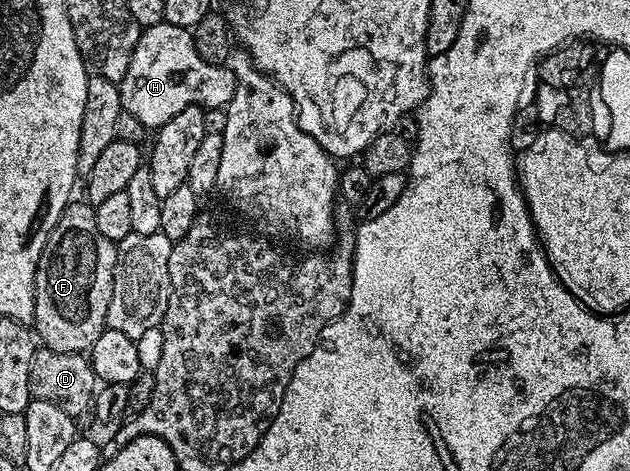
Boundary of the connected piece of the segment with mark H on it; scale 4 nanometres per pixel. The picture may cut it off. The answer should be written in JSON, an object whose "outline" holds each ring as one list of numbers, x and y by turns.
{"outline":[[160,22,142,29,121,87,121,109,131,112,139,124,156,128,167,124,183,108,200,104,205,110,226,107,235,96,235,76,228,65,212,66,196,52,188,29]]}

